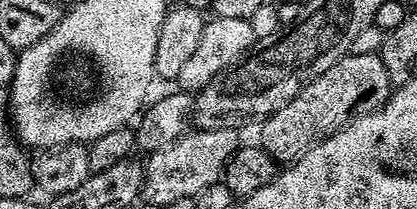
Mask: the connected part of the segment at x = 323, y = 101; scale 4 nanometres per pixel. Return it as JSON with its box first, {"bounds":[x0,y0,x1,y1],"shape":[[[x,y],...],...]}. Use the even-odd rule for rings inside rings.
{"bounds":[259,52,394,162],"shape":[[[349,52],[326,74],[310,81],[293,100],[286,102],[282,110],[267,117],[259,125],[259,147],[264,148],[277,162],[291,162],[300,159],[302,153],[312,148],[319,140],[333,136],[338,130],[356,119],[378,109],[392,95],[394,86],[382,66],[382,58],[377,53],[354,54]]]}

